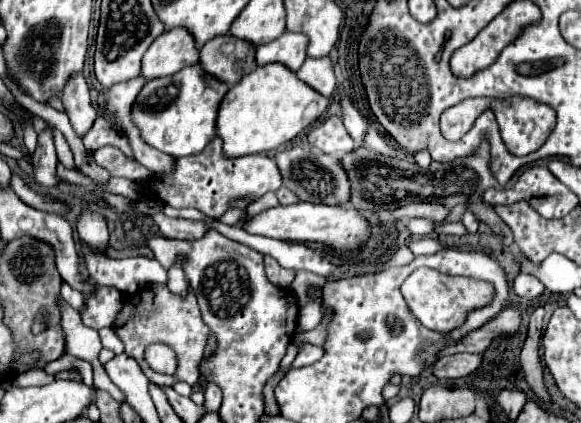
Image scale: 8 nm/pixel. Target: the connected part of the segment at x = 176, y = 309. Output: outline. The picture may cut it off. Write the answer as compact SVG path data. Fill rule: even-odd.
M149 284L147 288L139 290L129 300L123 302L121 312L115 316L113 330L123 340L125 354L139 362L143 374L151 382L167 384L167 386L173 386L177 382L187 382L193 386L199 382L199 360L203 358L207 340L209 340L209 330L201 320L197 298L191 288L187 290L187 296L177 296L177 294L171 294L171 290L165 284ZM151 342L165 342L175 350L179 366L173 376L163 376L151 370L143 360L143 350Z

